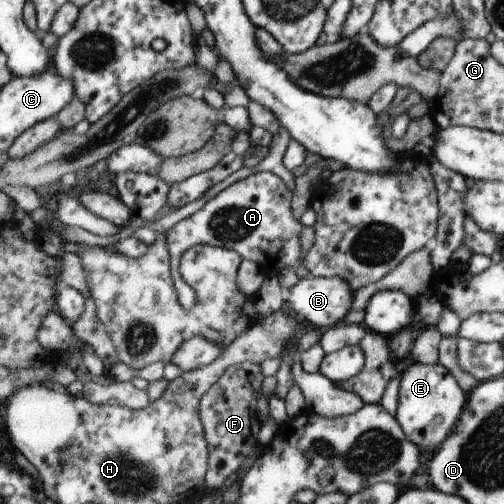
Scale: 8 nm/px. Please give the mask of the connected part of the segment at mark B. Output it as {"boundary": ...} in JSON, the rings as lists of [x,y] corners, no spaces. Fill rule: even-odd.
{"boundary":[[[306,276],[287,290],[283,290],[283,297],[289,310],[299,319],[311,322],[317,330],[326,330],[332,326],[343,324],[352,308],[355,292],[343,278]]]}

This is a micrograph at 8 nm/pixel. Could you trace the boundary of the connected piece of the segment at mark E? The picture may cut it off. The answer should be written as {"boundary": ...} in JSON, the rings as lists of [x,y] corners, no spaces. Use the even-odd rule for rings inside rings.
{"boundary":[[[414,362],[400,373],[394,417],[409,442],[413,442],[417,448],[431,450],[447,440],[453,426],[456,426],[457,418],[460,418],[459,414],[463,414],[461,410],[465,404],[465,394],[461,389],[461,386],[455,384],[453,375],[439,363],[425,365]]]}

